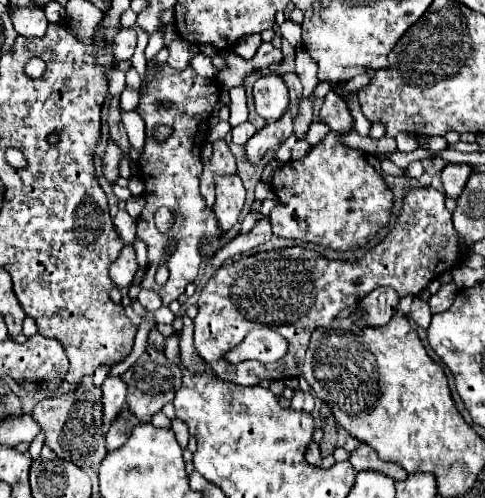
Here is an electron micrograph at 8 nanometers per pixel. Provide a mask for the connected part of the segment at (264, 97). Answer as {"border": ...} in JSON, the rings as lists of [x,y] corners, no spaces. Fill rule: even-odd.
{"border":[[[279,74],[261,76],[253,86],[255,110],[267,122],[279,120],[289,106],[289,92]]]}

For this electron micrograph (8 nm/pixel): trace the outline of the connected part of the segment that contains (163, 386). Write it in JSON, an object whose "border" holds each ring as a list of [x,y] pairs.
{"border":[[[153,344],[147,346],[147,350],[141,354],[141,358],[121,374],[123,382],[127,384],[127,406],[131,414],[139,418],[139,422],[149,422],[155,412],[159,412],[167,402],[173,402],[175,392],[181,386],[181,368],[165,358],[163,352],[159,352]]]}

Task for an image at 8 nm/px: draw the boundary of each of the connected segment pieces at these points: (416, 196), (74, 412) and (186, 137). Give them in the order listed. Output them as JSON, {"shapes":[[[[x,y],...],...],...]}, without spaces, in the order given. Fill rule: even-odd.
{"shapes":[[[[431,186],[407,188],[407,192],[403,196],[403,208],[401,208],[399,218],[395,220],[395,226],[389,230],[389,234],[377,246],[373,246],[369,252],[365,252],[357,260],[347,260],[347,262],[329,260],[329,258],[319,256],[313,250],[293,246],[293,248],[257,252],[253,256],[245,256],[241,260],[223,264],[211,276],[211,280],[207,282],[207,286],[199,294],[199,302],[197,302],[199,314],[193,320],[195,322],[195,348],[203,356],[203,360],[207,364],[211,364],[211,368],[221,378],[233,380],[235,384],[255,386],[265,378],[275,380],[273,362],[263,364],[263,362],[249,360],[249,362],[241,362],[241,364],[231,368],[225,360],[225,354],[231,348],[235,348],[237,344],[241,344],[245,334],[259,322],[259,324],[265,324],[271,330],[279,332],[287,340],[289,350],[287,350],[285,358],[281,360],[281,366],[283,366],[281,374],[283,376],[299,376],[301,368],[303,368],[303,358],[299,356],[299,352],[303,348],[297,348],[297,346],[309,346],[309,338],[311,338],[313,330],[321,328],[321,326],[329,326],[343,308],[353,306],[357,300],[361,300],[363,296],[367,296],[371,290],[375,290],[379,286],[391,286],[393,290],[397,290],[399,298],[405,298],[409,294],[417,296],[419,292],[423,292],[427,288],[427,284],[433,278],[439,278],[443,272],[461,266],[463,260],[465,260],[465,248],[463,248],[461,238],[459,238],[459,232],[453,230],[451,212],[445,208],[445,196]]],[[[91,376],[83,378],[79,388],[71,394],[45,398],[35,404],[33,414],[35,422],[39,422],[45,444],[63,460],[69,460],[77,464],[79,468],[91,468],[99,464],[107,450],[105,450],[105,432],[103,432],[103,420],[101,420],[101,388],[95,388],[91,382]]],[[[159,64],[157,72],[151,72],[147,68],[147,90],[141,94],[141,102],[137,106],[137,112],[141,114],[145,122],[145,146],[141,150],[139,166],[141,176],[145,182],[145,208],[137,220],[137,236],[147,244],[149,252],[149,268],[143,278],[143,288],[153,288],[155,284],[155,270],[159,264],[159,258],[165,254],[165,244],[169,238],[177,242],[177,250],[169,256],[169,280],[163,286],[157,286],[159,296],[163,298],[163,304],[169,306],[173,300],[177,300],[189,282],[197,278],[201,262],[207,260],[207,256],[199,254],[199,242],[203,236],[223,236],[223,232],[217,226],[215,214],[211,208],[207,208],[203,196],[199,194],[199,176],[203,170],[201,164],[201,144],[205,140],[207,122],[209,122],[209,110],[219,100],[219,86],[215,80],[201,78],[191,66],[183,72],[173,70],[169,64]],[[157,124],[169,124],[173,126],[173,136],[165,140],[163,144],[157,144],[151,136],[151,130]],[[167,206],[173,214],[173,226],[167,234],[159,232],[153,214],[157,208]]]]}

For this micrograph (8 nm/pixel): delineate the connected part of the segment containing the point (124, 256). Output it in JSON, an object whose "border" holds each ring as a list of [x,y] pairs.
{"border":[[[125,246],[119,254],[119,258],[111,264],[111,280],[123,288],[129,286],[135,272],[137,272],[139,264],[137,264],[137,256],[135,256],[135,248],[133,246]]]}

